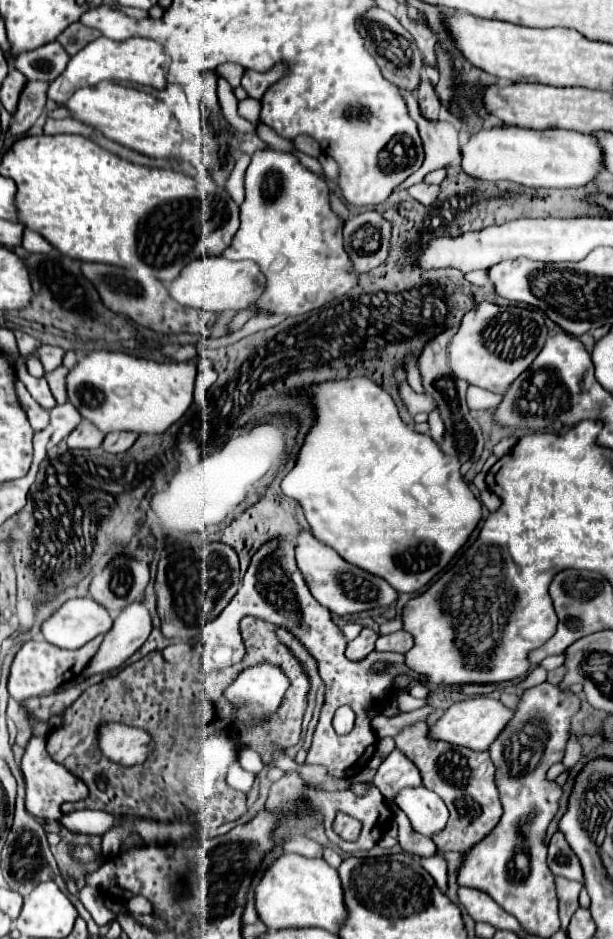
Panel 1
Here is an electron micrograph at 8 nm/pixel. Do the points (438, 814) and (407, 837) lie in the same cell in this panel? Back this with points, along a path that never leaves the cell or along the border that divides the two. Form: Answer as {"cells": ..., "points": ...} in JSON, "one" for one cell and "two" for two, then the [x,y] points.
{"cells":"two","points":[[393,798],[396,805],[404,811],[405,816],[410,820],[412,829],[416,833],[425,835],[427,838],[433,838]]}

